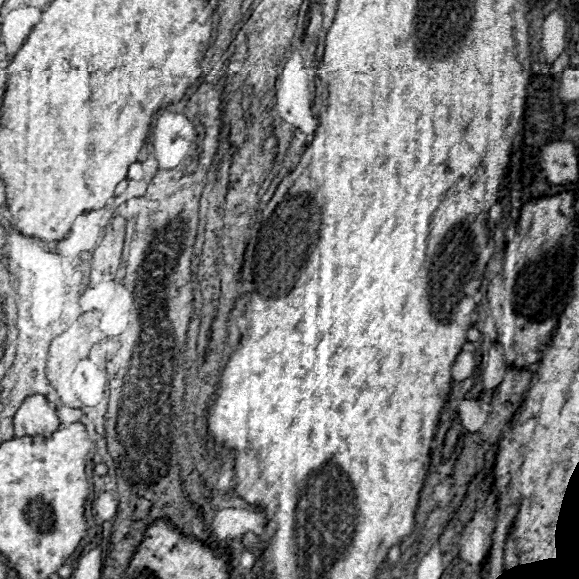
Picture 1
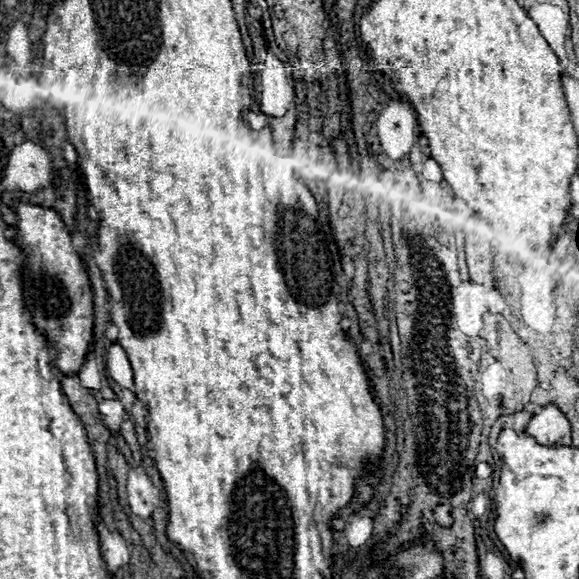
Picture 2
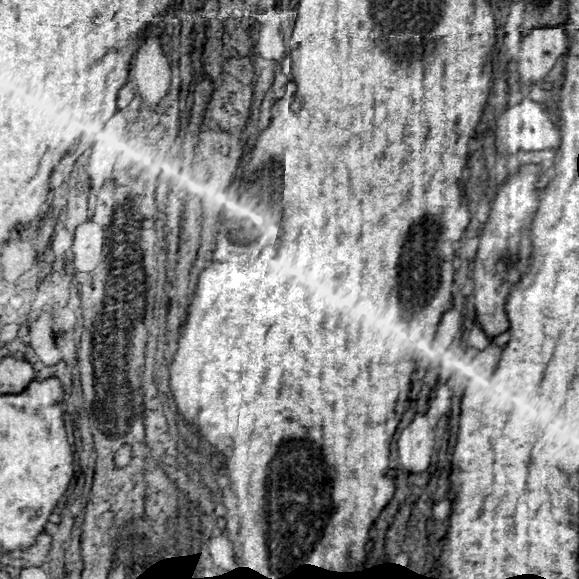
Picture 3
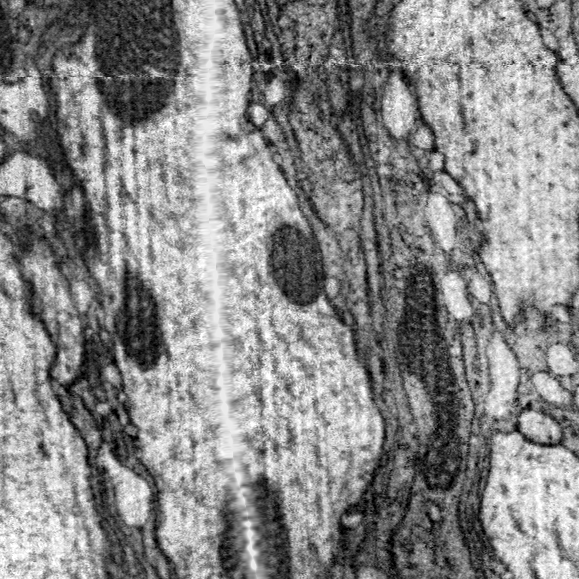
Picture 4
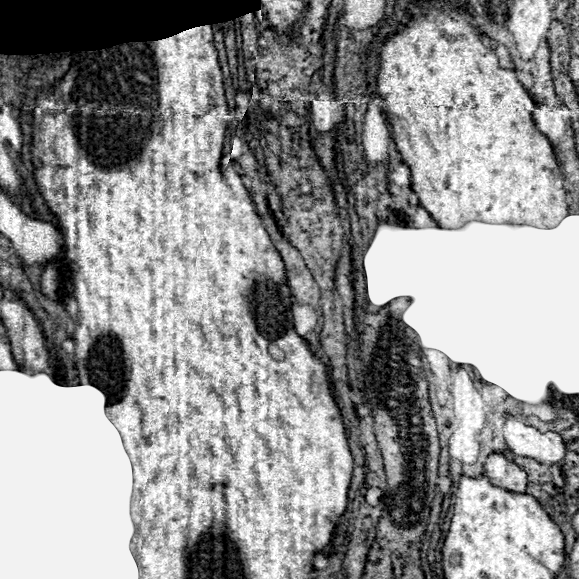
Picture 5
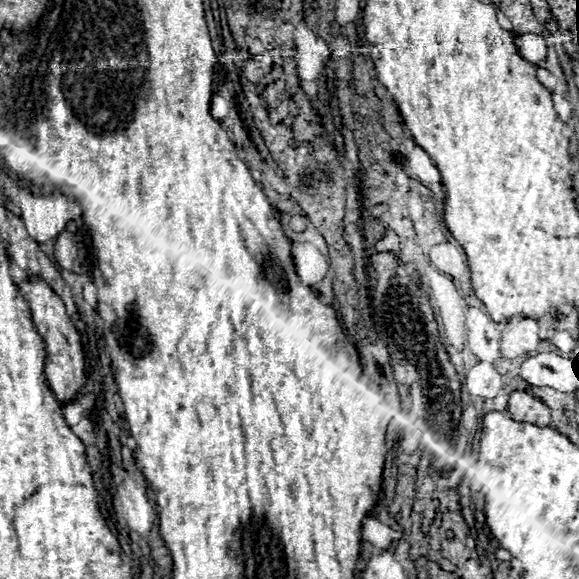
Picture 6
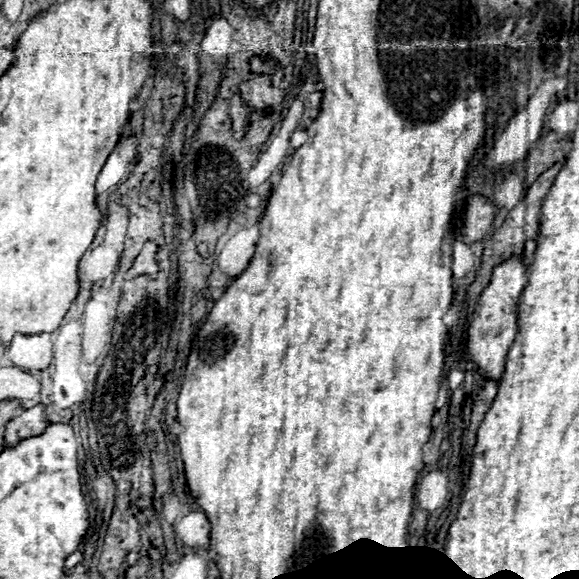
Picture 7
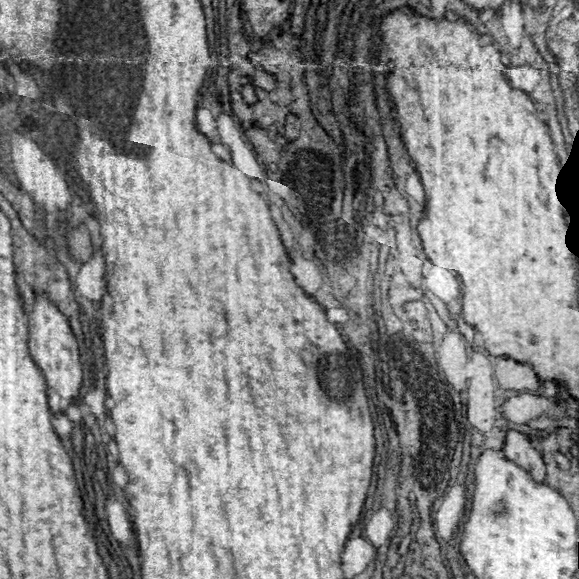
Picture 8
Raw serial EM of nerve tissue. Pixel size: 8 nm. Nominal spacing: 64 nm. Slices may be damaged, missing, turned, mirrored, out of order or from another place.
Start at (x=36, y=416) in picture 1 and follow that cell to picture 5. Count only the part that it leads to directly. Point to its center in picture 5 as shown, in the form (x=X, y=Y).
(x=503, y=472)

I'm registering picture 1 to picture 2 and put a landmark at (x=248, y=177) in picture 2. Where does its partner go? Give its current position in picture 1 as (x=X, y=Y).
(x=338, y=175)

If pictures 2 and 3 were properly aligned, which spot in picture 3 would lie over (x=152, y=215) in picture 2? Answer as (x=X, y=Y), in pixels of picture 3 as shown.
(x=407, y=177)

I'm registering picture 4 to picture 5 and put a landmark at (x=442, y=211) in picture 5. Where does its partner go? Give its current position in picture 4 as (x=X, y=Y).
(x=465, y=170)

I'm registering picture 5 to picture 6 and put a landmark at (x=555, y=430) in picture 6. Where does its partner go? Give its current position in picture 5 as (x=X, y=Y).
(x=528, y=501)

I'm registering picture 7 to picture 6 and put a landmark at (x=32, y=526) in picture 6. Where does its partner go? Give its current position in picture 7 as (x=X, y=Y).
(x=538, y=490)

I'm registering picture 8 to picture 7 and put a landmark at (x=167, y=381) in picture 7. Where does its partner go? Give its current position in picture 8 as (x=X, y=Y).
(x=383, y=405)

